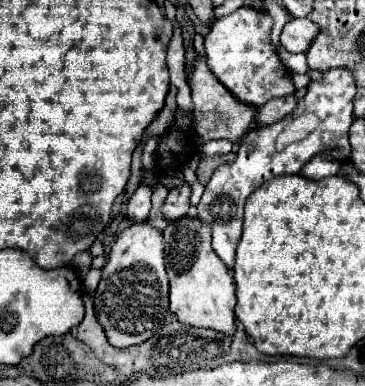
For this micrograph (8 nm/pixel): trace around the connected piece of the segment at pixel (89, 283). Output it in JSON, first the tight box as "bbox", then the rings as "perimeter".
{"bbox":[85,268,101,294],"perimeter":[[[91,268],[89,274],[87,274],[87,278],[85,278],[85,292],[93,294],[95,288],[97,288],[97,284],[99,284],[99,280],[101,280],[101,270],[99,268]]]}

